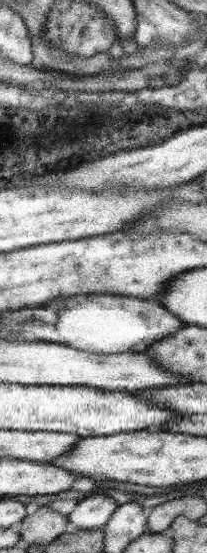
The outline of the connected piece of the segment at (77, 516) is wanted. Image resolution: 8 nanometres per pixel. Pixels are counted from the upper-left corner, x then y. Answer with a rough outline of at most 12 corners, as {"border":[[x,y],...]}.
{"border":[[90,493],[67,519],[78,530],[102,530],[117,506]]}

